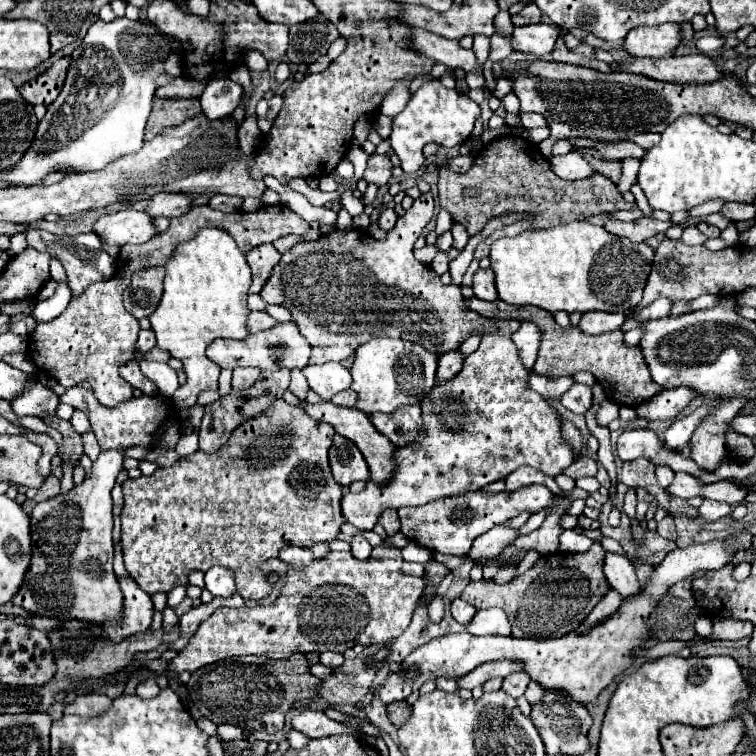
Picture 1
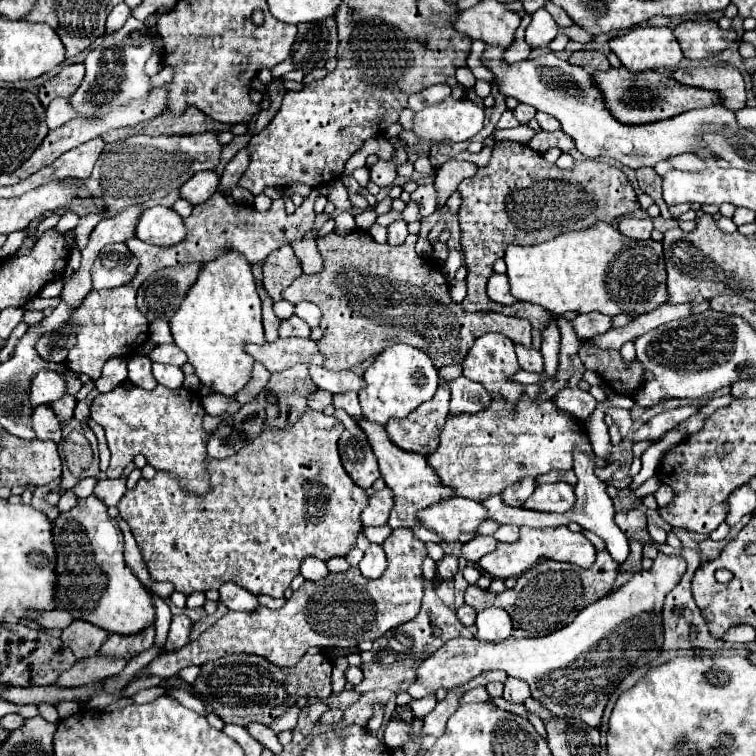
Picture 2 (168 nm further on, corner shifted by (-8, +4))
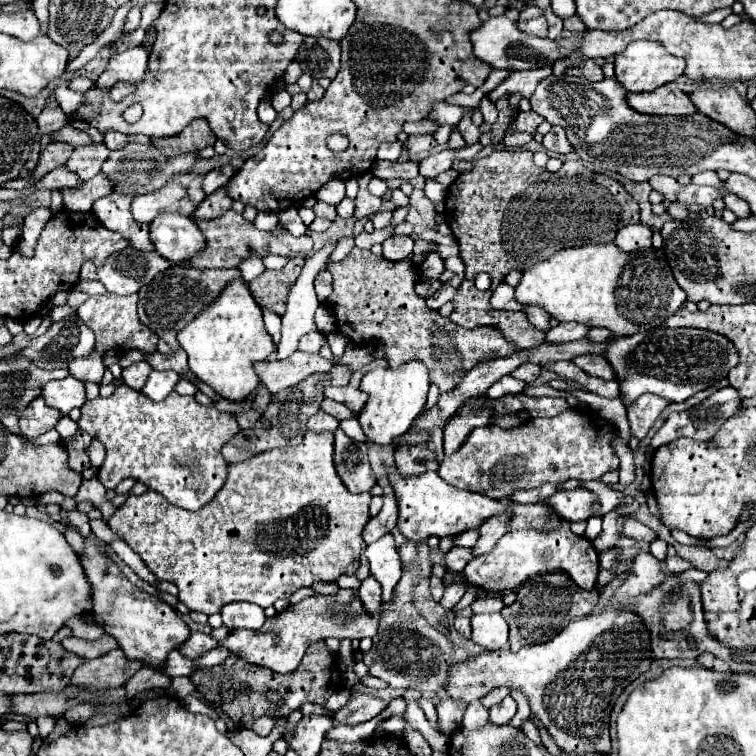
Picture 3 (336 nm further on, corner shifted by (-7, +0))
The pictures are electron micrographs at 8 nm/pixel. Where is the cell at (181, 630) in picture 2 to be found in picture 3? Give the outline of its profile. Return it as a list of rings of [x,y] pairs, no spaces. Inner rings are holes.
[[[192,632],[190,634],[190,638],[186,640],[186,642],[182,642],[176,650],[182,654],[182,656],[186,656],[186,658],[198,658],[200,654],[204,654],[204,652],[208,652],[208,650],[212,650],[216,646],[216,640],[214,638],[210,638],[208,634],[202,634],[202,632]]]

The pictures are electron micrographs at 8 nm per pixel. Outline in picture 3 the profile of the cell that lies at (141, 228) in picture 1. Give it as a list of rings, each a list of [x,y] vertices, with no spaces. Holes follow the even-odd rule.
[[[160,214],[150,222],[150,240],[160,256],[180,262],[204,248],[204,236],[192,218],[182,214]]]

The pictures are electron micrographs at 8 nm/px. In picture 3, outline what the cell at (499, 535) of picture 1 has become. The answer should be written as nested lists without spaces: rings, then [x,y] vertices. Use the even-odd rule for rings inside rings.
[[[452,548],[448,554],[446,554],[446,566],[452,570],[452,572],[462,572],[464,566],[474,558],[474,552],[472,548]]]

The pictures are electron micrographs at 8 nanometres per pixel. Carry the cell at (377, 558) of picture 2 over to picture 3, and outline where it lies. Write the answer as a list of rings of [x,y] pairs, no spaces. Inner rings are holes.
[[[372,574],[362,580],[358,594],[360,594],[368,612],[378,612],[378,608],[382,604],[382,588],[380,588],[380,582]]]

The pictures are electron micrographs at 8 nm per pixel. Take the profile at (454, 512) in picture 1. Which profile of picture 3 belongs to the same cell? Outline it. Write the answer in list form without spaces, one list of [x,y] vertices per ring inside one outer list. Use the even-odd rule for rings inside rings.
[[[578,488],[578,490],[560,490],[542,500],[542,504],[552,508],[562,520],[574,522],[590,518],[590,500],[598,500],[596,494],[588,492],[586,488]]]

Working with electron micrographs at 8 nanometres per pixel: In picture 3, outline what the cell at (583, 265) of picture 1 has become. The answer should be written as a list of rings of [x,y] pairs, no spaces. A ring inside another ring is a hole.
[[[614,242],[584,244],[574,248],[562,248],[548,260],[534,264],[522,272],[520,284],[516,286],[516,300],[522,306],[540,306],[552,318],[560,322],[582,322],[590,326],[610,328],[616,336],[632,336],[636,332],[658,326],[664,318],[672,316],[686,300],[686,294],[678,288],[666,258],[656,248],[640,252],[622,252]]]

